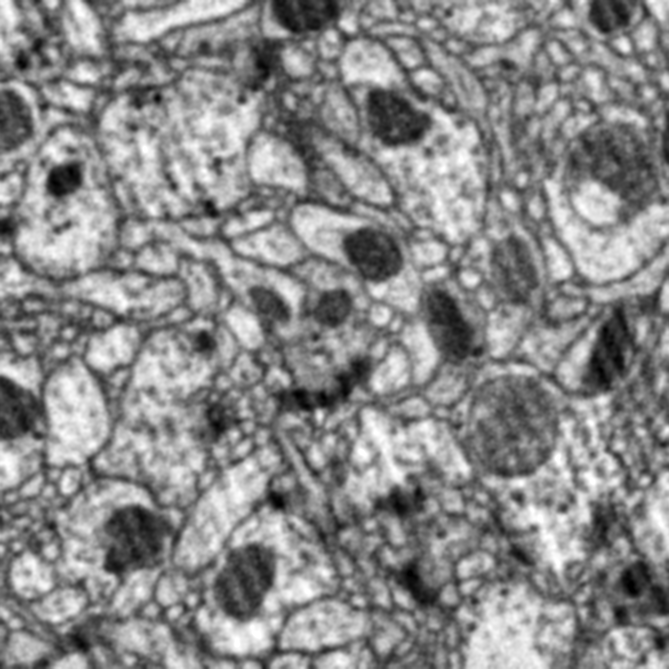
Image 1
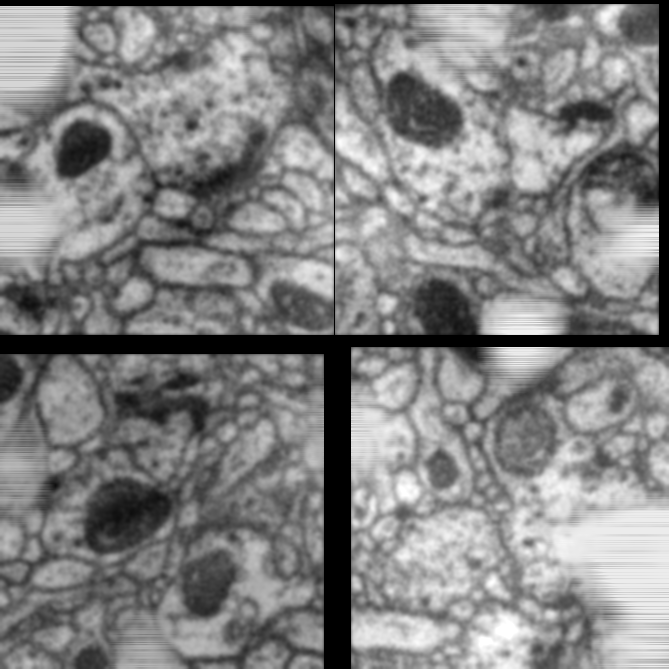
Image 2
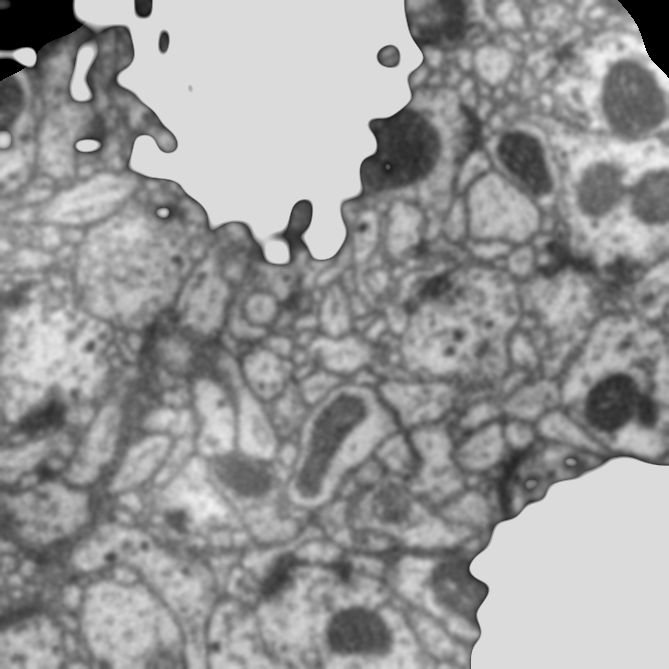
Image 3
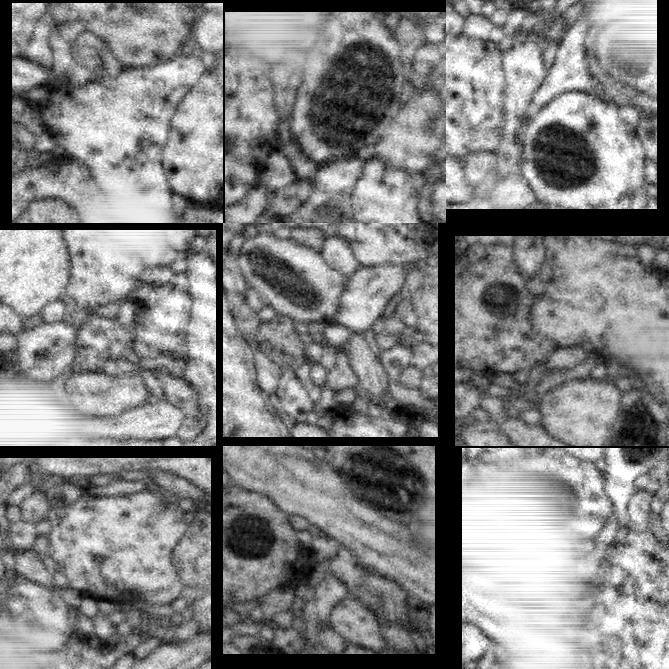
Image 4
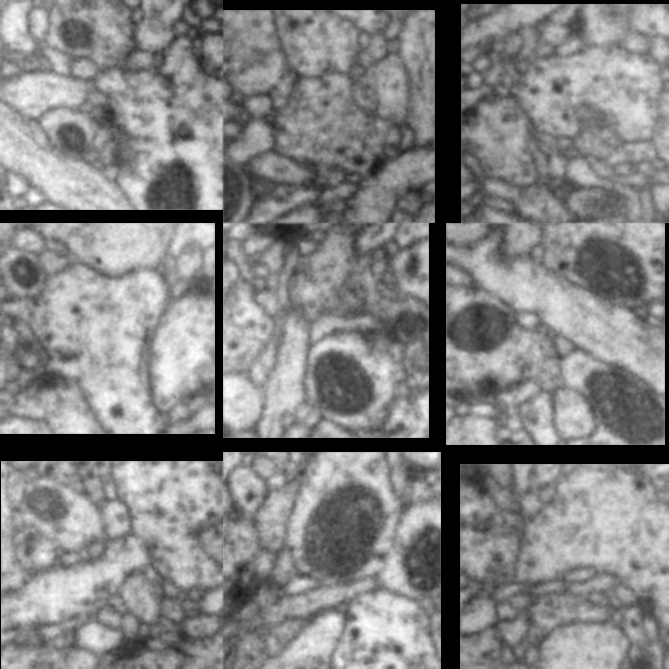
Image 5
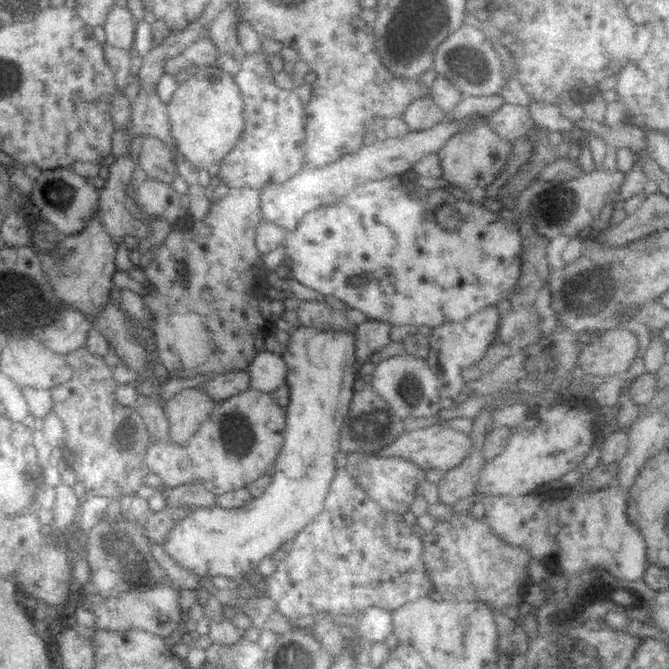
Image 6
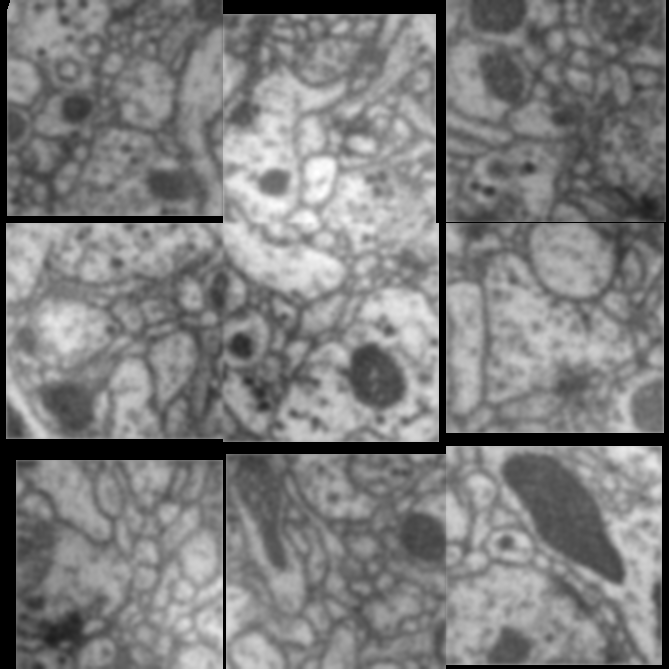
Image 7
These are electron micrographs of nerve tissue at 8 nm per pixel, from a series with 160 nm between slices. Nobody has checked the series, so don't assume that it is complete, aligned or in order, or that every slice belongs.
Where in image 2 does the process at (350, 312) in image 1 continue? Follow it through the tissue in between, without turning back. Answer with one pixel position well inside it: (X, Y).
(360, 327)

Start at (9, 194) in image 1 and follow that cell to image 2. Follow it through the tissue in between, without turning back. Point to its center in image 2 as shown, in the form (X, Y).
(11, 148)

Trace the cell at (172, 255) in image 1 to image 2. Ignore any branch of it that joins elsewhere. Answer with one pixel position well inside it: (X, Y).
(171, 204)

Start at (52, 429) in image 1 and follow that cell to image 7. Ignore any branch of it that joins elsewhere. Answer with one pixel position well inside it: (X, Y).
(574, 259)

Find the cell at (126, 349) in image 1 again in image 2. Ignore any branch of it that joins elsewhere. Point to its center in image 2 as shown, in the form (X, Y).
(135, 294)

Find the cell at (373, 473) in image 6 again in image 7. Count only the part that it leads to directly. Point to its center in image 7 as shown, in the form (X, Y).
(192, 298)

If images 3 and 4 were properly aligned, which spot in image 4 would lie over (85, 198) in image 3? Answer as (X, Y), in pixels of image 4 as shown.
(230, 615)

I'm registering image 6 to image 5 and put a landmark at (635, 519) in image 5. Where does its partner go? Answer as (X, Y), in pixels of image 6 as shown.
(352, 43)

